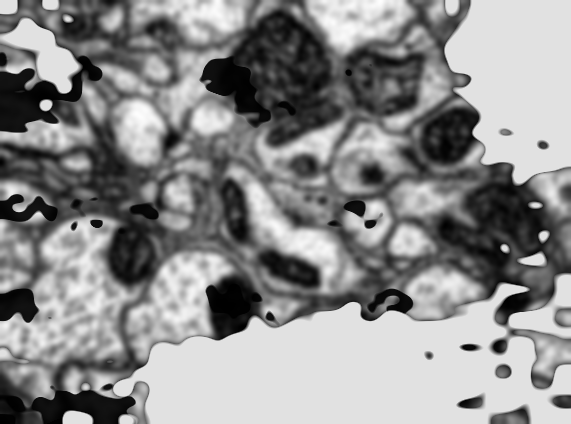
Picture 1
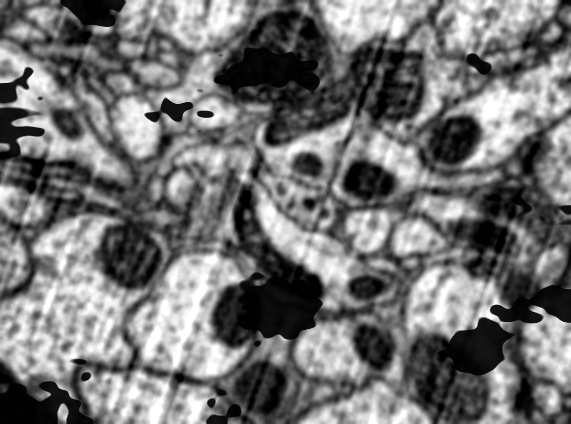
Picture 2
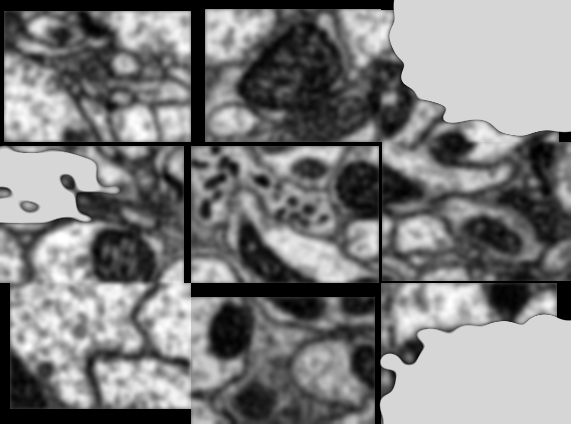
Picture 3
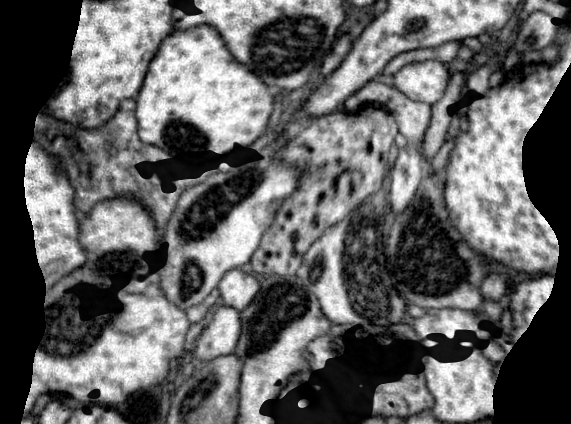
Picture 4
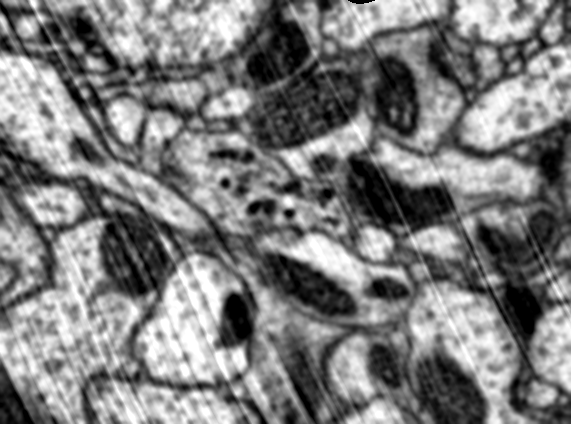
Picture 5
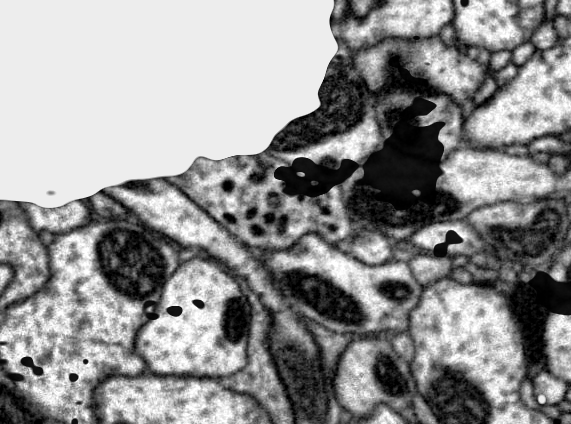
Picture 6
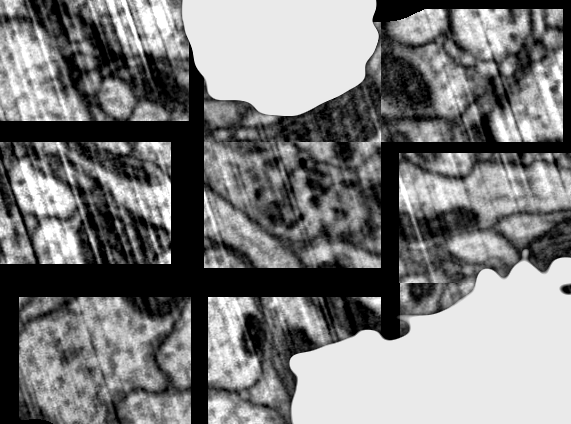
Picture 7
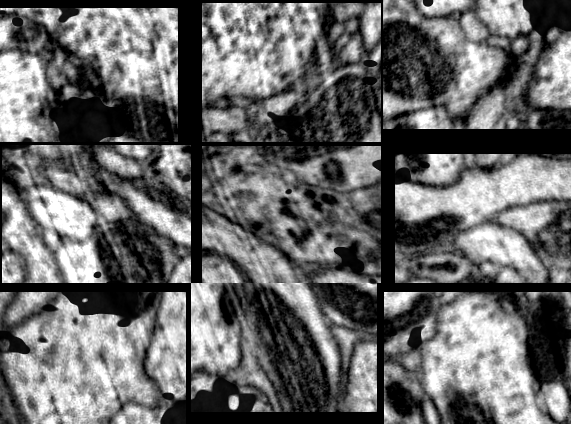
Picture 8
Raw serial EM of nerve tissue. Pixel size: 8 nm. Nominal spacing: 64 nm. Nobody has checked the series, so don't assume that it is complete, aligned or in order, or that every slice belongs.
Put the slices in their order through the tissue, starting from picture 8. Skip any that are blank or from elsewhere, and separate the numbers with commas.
8, 7, 6, 5, 4, 3, 2, 1

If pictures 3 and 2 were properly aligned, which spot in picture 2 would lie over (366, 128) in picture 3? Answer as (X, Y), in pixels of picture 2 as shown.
(352, 119)

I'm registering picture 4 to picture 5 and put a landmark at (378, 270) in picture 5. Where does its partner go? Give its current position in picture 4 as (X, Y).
(209, 284)

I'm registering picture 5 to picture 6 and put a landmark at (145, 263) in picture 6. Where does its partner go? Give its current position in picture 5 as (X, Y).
(148, 260)

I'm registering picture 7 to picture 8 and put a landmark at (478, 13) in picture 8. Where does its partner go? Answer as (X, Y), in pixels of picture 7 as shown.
(462, 36)

